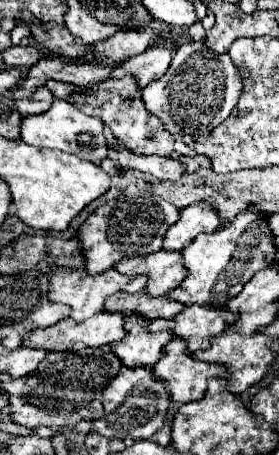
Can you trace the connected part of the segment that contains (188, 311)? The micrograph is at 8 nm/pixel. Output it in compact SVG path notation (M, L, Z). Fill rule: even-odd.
M188 305L174 319L156 319L150 323L150 331L170 331L174 339L186 341L186 353L208 347L208 339L220 335L228 323L238 319L236 313L226 309L208 309L202 305Z

